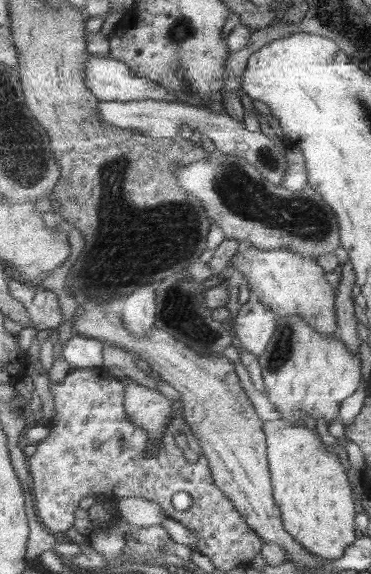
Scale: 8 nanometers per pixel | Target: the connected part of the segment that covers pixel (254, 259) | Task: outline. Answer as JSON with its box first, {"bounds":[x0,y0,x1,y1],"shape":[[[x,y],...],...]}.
{"bounds":[230,247,339,338],"shape":[[[252,247],[237,253],[230,266],[234,266],[243,274],[249,289],[278,318],[297,315],[307,320],[323,336],[332,338],[339,335],[337,288],[327,282],[326,272],[317,259],[301,256],[291,248],[267,251]]]}

